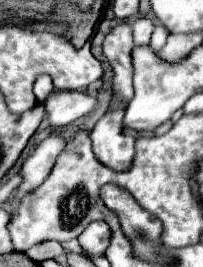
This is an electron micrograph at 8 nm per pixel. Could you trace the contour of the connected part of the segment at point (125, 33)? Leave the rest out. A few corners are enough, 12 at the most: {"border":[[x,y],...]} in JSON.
{"border":[[117,24],[103,42],[113,90],[133,96],[133,30]]}

